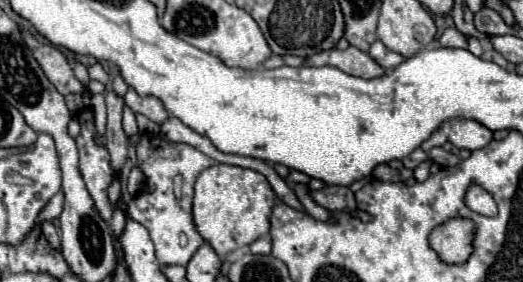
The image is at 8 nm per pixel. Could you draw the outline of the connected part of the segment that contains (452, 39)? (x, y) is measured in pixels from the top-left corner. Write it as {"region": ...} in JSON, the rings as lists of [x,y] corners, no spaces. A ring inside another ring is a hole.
{"region":[[[455,27],[445,29],[443,35],[439,37],[439,43],[441,43],[443,47],[461,47],[461,49],[467,47],[467,39],[465,39],[465,35],[461,35],[461,31],[457,31]]]}

